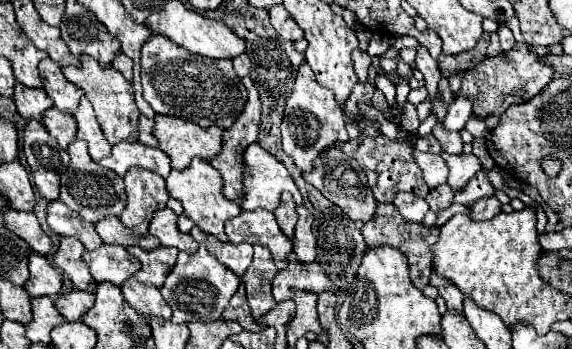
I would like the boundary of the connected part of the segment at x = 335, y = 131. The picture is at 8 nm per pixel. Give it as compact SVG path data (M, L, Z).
M304 63L298 69L294 91L288 97L288 111L282 119L282 147L284 151L294 159L296 167L302 173L310 173L314 169L314 161L334 143L348 141L346 123L342 119L342 111L338 111L338 105L334 103L334 95L320 87L314 79L314 73L310 71L308 63Z

